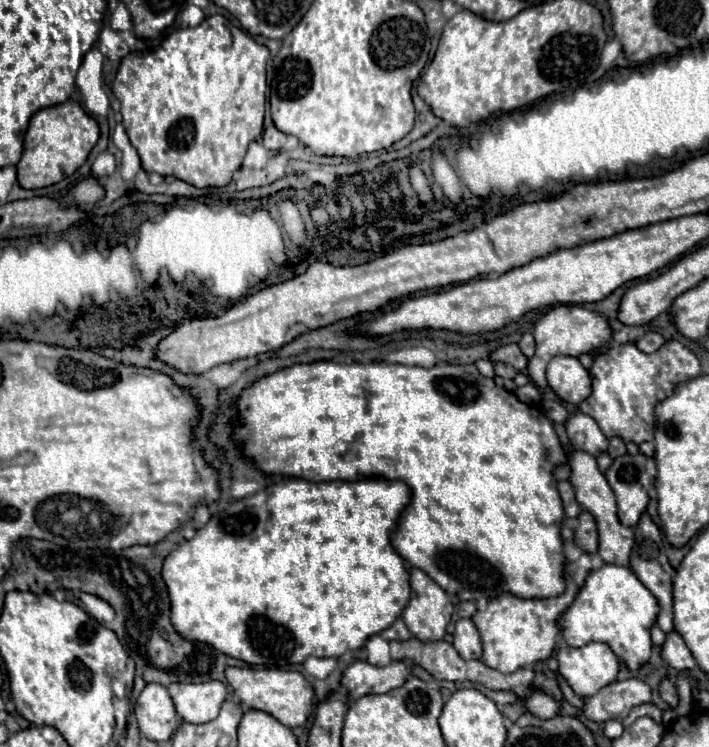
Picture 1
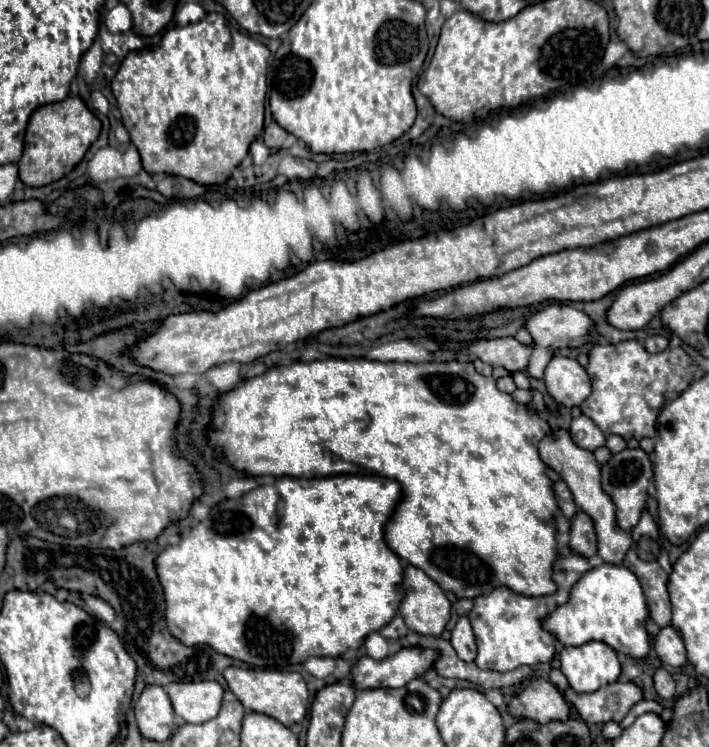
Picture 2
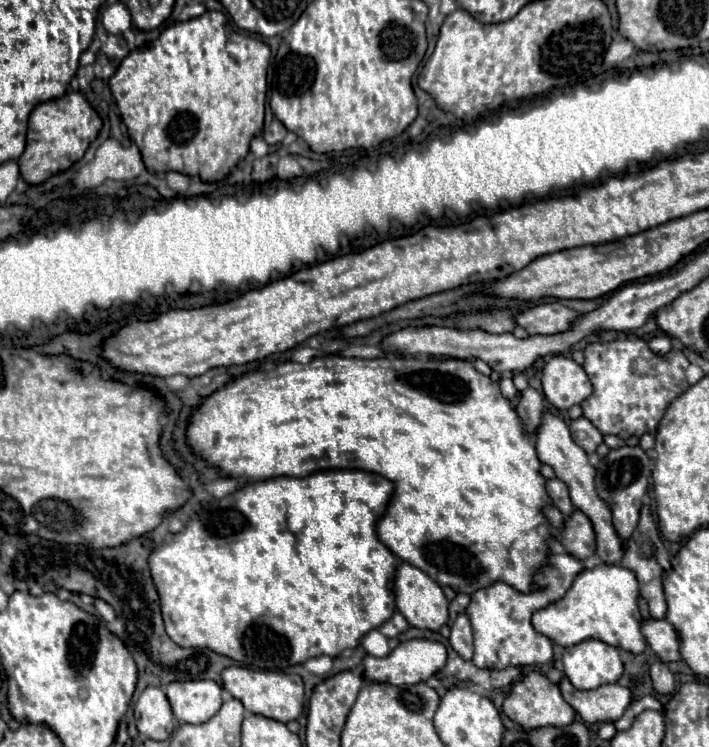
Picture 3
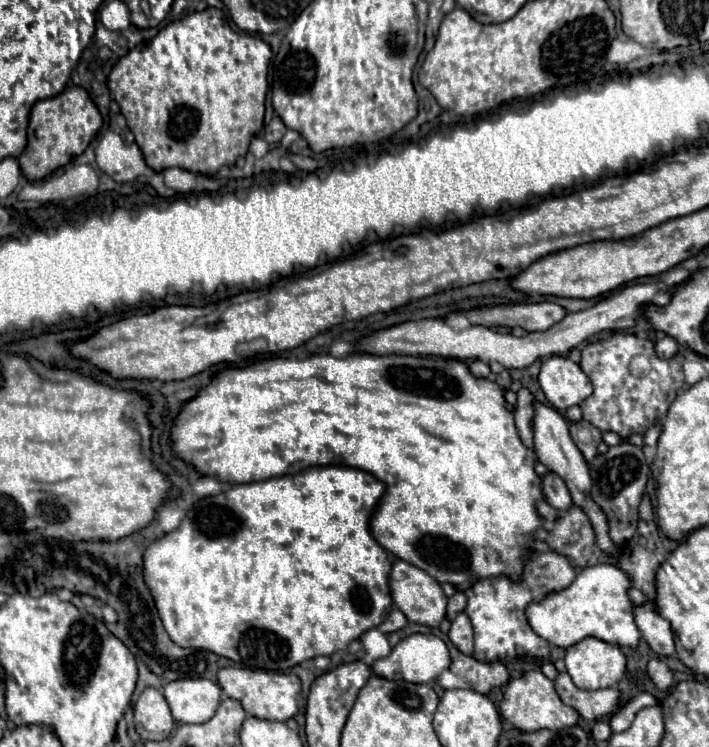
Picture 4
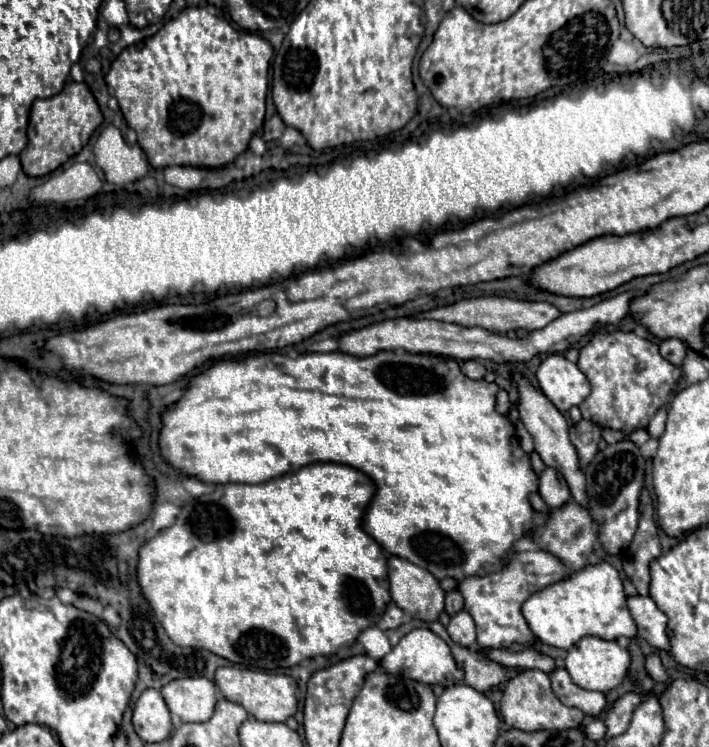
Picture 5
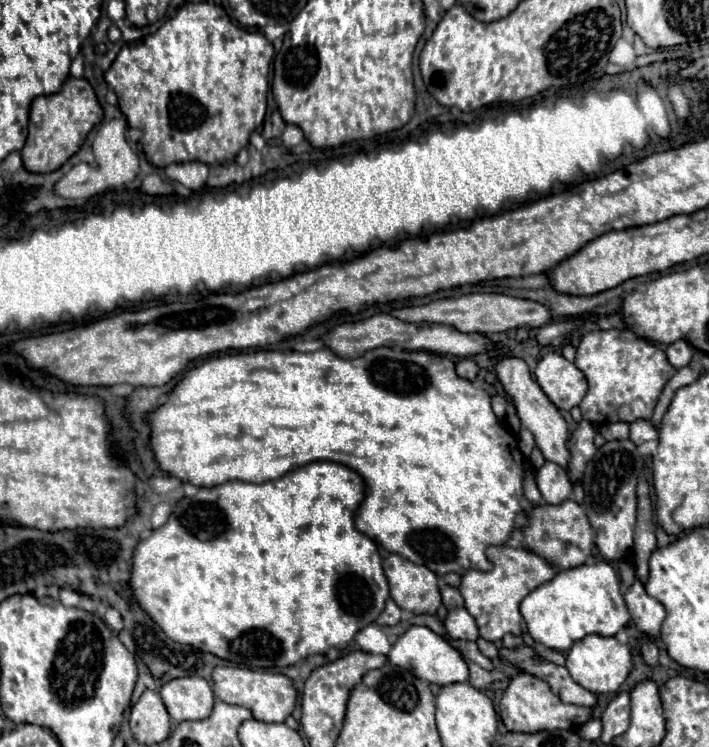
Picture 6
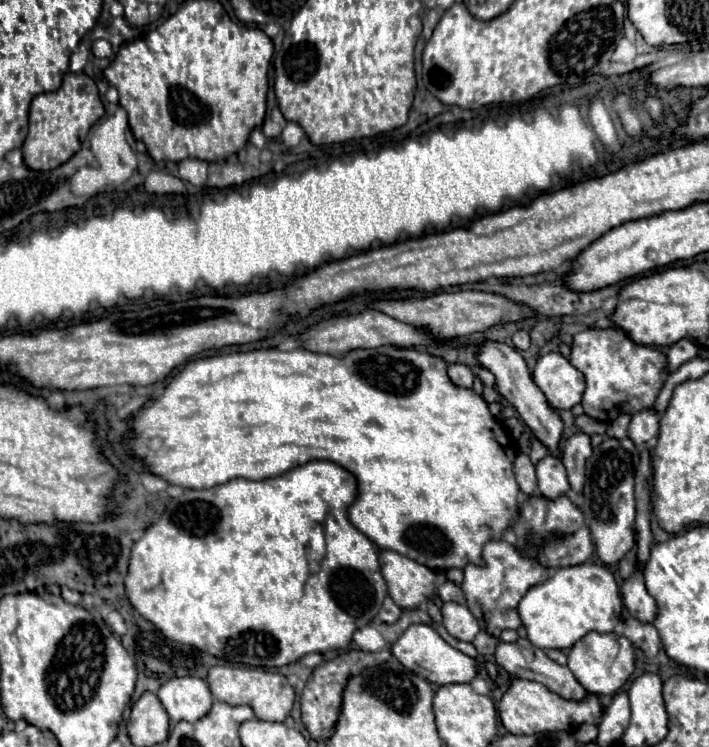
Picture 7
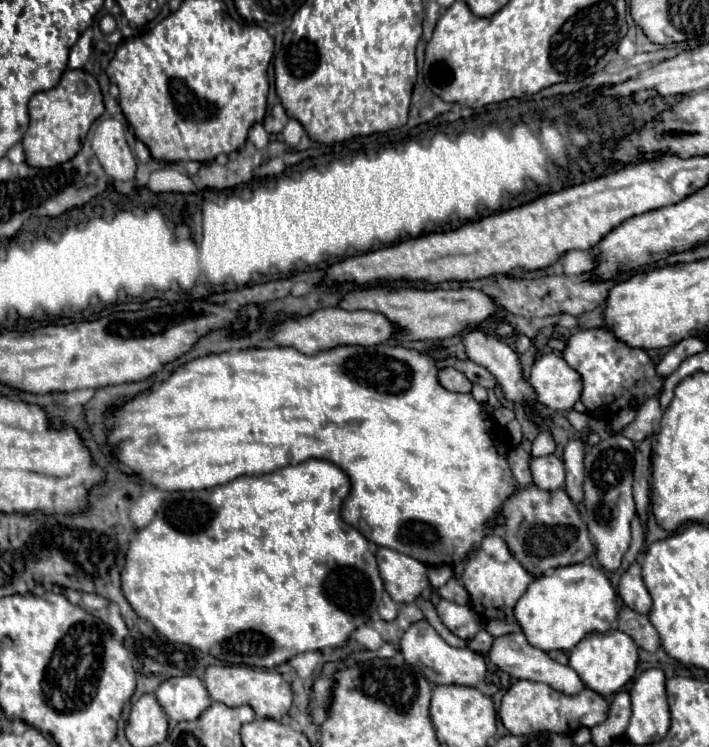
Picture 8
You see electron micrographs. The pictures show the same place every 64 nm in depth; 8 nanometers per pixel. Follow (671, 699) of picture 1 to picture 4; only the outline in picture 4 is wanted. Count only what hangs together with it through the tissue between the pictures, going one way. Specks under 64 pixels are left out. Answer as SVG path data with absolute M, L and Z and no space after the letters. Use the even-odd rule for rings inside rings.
M652 658L648 662L648 674L650 674L652 682L656 684L656 688L662 690L662 692L666 692L666 690L670 690L674 686L674 676L672 676L670 668L658 658Z

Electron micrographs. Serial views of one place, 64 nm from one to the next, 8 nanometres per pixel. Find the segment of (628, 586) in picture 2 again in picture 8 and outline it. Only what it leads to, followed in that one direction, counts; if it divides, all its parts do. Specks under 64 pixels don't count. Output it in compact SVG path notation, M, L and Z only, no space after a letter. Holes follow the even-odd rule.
M572 564L538 576L518 600L514 616L528 642L544 652L572 650L590 632L608 632L618 616L616 590L602 568Z

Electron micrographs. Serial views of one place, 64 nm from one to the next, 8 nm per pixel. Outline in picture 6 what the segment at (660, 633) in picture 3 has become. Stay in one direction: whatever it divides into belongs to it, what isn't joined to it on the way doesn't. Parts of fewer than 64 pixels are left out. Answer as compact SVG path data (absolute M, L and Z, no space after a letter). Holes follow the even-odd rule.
M638 580L634 582L632 588L626 590L624 598L626 598L626 606L628 606L630 614L632 614L634 626L642 634L646 634L648 638L658 640L660 638L662 622L666 618L664 606L660 602L656 602L652 596L648 596L644 586Z

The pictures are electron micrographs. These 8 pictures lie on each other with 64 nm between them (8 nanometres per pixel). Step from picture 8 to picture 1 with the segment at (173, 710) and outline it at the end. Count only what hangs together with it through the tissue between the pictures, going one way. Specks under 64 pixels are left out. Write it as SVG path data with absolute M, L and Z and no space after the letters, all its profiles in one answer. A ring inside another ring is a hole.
M218 680L202 684L170 684L168 690L174 700L176 712L182 716L182 720L192 724L214 720L228 696L226 686Z

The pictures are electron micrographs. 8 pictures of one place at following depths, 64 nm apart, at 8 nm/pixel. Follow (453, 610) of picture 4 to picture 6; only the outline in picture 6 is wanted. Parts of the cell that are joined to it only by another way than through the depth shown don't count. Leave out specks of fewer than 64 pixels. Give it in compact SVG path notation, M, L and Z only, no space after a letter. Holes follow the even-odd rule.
M444 586L440 592L442 592L442 602L444 602L444 606L446 606L448 610L454 610L454 608L464 606L464 598L462 598L462 594L458 592L458 588Z

